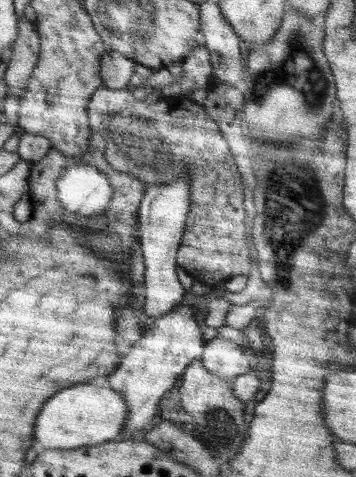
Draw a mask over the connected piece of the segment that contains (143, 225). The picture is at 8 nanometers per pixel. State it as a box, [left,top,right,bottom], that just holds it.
[139,178,191,320]

